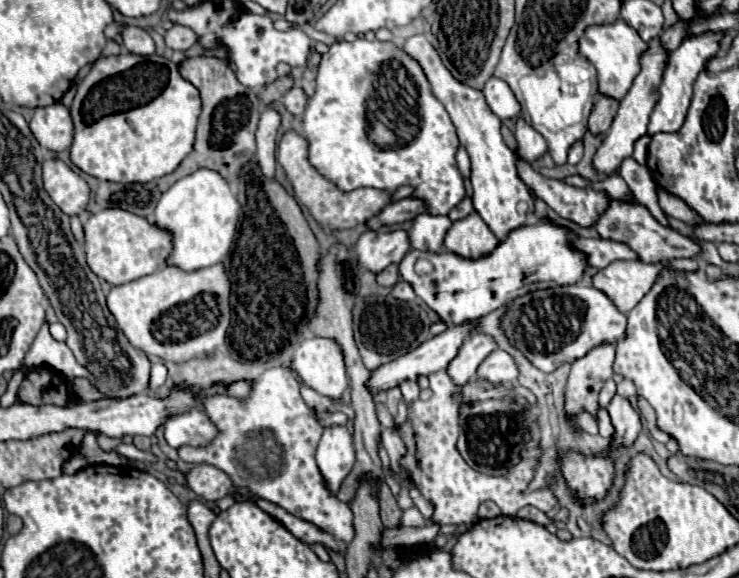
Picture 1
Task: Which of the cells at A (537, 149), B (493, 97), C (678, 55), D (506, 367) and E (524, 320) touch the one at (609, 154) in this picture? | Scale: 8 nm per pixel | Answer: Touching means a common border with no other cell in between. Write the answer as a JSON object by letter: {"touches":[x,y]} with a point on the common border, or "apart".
{"A":"apart","B":"apart","C":{"touches":[658,94]},"D":"apart","E":"apart"}

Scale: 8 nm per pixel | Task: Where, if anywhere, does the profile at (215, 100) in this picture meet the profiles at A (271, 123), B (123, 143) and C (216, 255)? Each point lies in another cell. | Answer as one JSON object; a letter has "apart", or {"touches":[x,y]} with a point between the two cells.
{"A":{"touches":[255,133]},"B":{"touches":[196,123]},"C":{"touches":[196,171]}}

